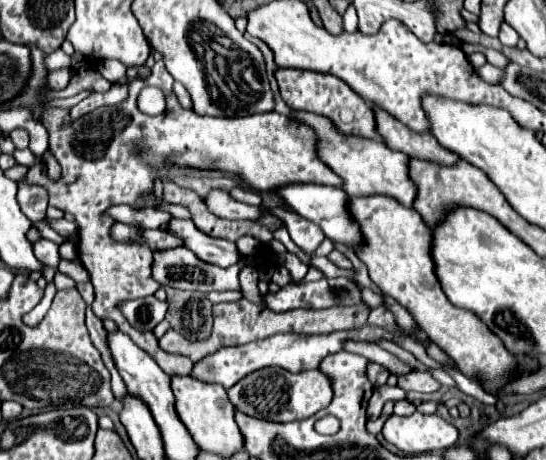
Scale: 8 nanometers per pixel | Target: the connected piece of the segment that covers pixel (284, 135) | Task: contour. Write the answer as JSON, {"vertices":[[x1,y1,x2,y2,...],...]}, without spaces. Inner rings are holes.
{"vertices":[[163,60,155,62,155,68,151,70,151,76,147,80,131,80,129,82,129,96,119,104,119,106,111,106,107,110,111,110,111,114,107,116,105,108,95,110,103,112,101,114,101,122,111,122,111,124,87,124,87,120,93,118,93,114,85,114,77,120,71,120,69,110,65,108,47,108,41,114,41,124,47,128,49,132,49,152,55,156,55,160,61,164,61,178,59,180,51,180,47,176,47,170,43,170,47,166,47,162,39,162,29,170,27,180,31,184,41,184,47,188,49,192,49,204,51,206,69,212,77,226,79,226,79,242,77,242,77,258,83,264,83,268,91,274,91,284,95,288,95,302,93,302,93,312,99,318,111,318,119,330,123,330,125,334,131,336,131,340,143,348,149,356,153,356,153,360,161,366,163,372,167,372,169,376,173,374,191,374,193,362,183,356,183,354,171,354,165,352,159,346,159,340,155,338,152,331,147,334,139,330,133,330,131,324,127,324,125,316,119,314,119,302,125,300,135,300,135,298,145,298,155,294,155,290,159,288,159,284,151,278,151,248,147,244,139,244,139,242,117,242,111,236,111,228,117,222,115,218,111,218,107,214,107,210,115,204,127,204,133,206,137,210,145,208,145,200,143,196,147,192,155,190,155,178,161,176,161,170,165,166,185,166,185,168,197,168,197,170,223,170,229,172,233,176,241,176,241,180,251,186,253,190,271,190,283,184,293,184,293,182,313,182,313,184,329,184,329,186,341,186,341,178,335,176,335,172,331,172,331,168,327,168,315,154,317,148,317,136,311,128,305,126,297,126,291,124,291,120,287,116,281,116,277,112,267,112,267,114,255,114,255,116,243,116,243,118,215,118,215,116,199,116,193,110,183,110,173,94,174,79,167,72],[143,86,157,86,163,90,163,94,167,96,167,108,163,114,159,116,147,116,137,108,137,94]]}

